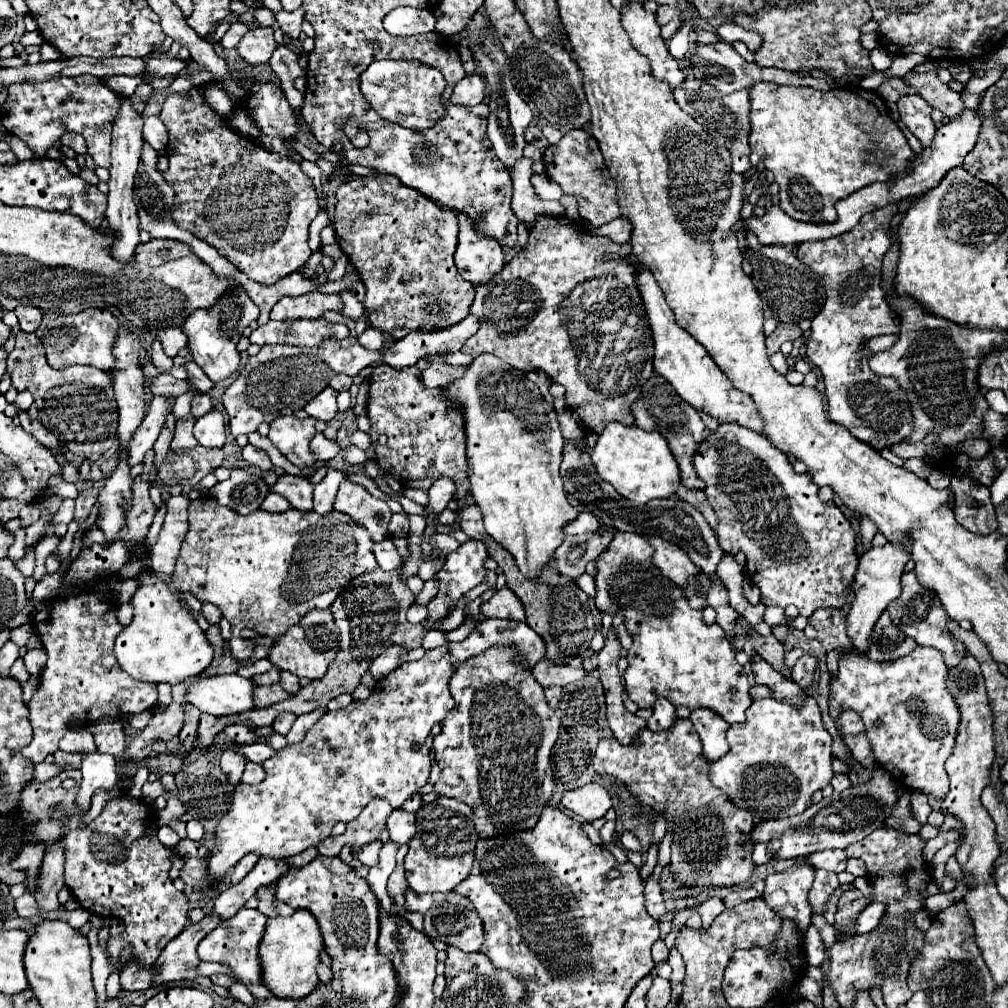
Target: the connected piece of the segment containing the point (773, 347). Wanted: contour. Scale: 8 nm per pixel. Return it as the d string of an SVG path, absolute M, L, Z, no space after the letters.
M778 323L774 333L770 337L766 337L766 347L768 347L768 355L774 355L776 351L780 351L780 345L784 341L796 341L798 337L802 337L804 333L800 331L800 327L796 323Z

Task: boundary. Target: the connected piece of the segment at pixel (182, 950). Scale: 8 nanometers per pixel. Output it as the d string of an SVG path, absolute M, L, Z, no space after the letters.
M206 915L200 923L190 925L176 939L172 939L154 963L156 973L152 977L152 985L164 985L170 981L196 981L208 991L212 981L208 977L198 975L196 971L200 963L196 955L196 947L220 923L222 923L220 919Z

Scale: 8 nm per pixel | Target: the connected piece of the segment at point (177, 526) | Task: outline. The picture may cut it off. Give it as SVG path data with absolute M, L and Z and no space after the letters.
M178 495L178 497L170 497L166 503L168 503L168 513L162 531L158 535L158 541L150 549L150 557L152 557L152 571L170 575L176 567L180 545L188 533L190 499L186 495Z

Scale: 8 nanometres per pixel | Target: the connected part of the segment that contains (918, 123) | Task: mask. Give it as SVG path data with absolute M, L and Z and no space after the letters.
M904 95L904 99L898 101L898 111L906 127L920 139L922 149L930 147L936 135L936 125L930 119L932 107L920 95Z

